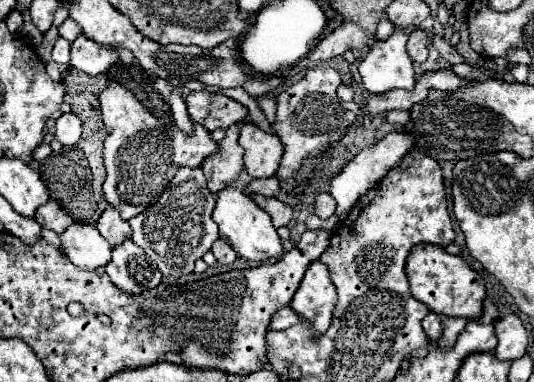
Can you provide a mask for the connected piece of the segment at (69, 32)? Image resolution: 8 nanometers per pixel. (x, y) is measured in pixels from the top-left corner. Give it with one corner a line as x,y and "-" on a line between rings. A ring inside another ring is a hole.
67,18
67,20
59,26
59,34
61,34
65,40
69,40
69,42
73,42
81,32
83,32
81,26
75,24
71,18

